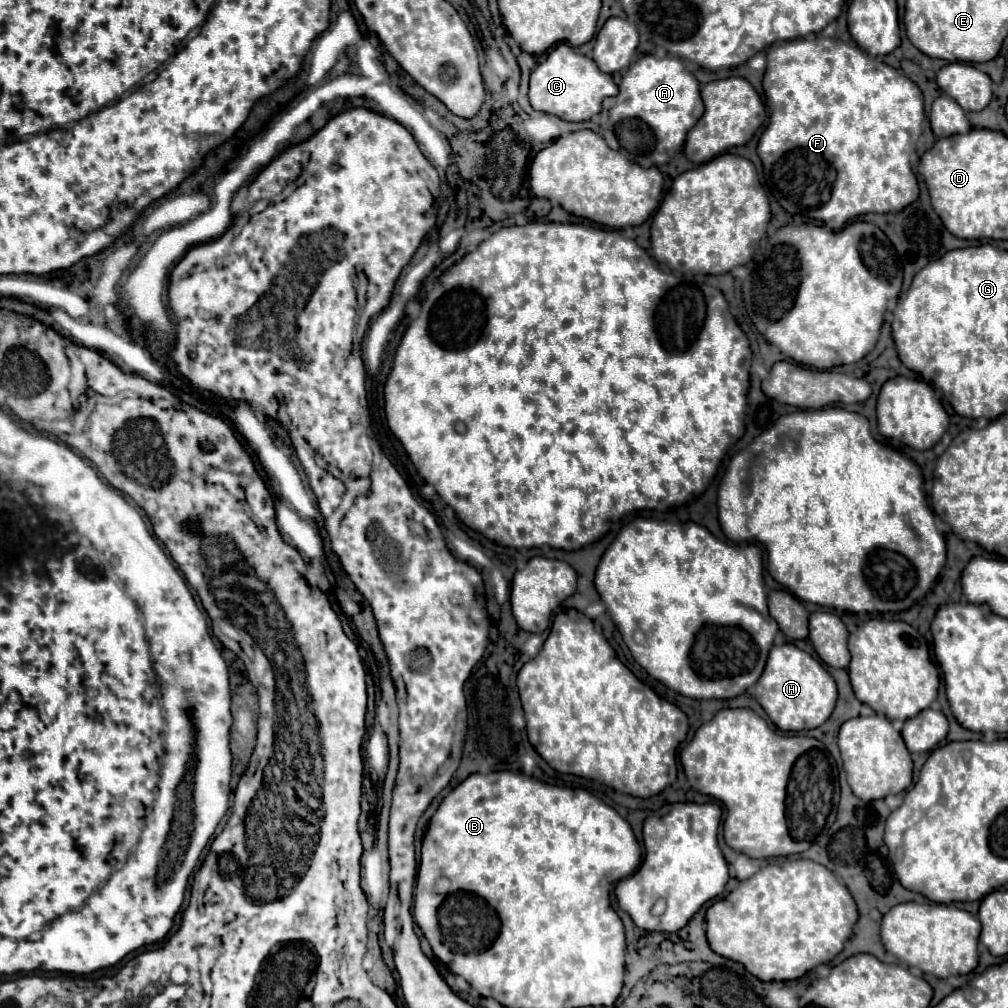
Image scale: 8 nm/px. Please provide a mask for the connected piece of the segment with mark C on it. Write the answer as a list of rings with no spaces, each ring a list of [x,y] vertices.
[[[561,43],[537,69],[531,73],[529,81],[529,101],[535,111],[543,111],[549,115],[557,115],[563,121],[587,121],[601,111],[601,103],[605,97],[615,95],[617,85],[611,75],[601,73],[593,59],[575,53],[569,45]]]

